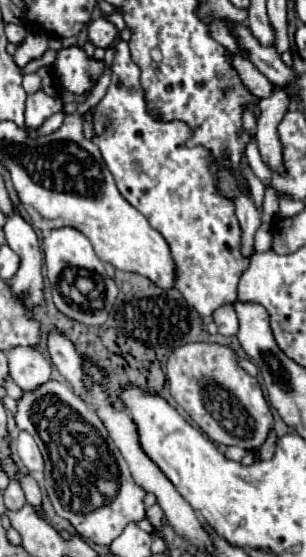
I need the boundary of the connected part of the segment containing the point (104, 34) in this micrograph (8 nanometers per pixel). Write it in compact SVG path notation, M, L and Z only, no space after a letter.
M99 18L99 20L93 20L89 24L89 40L95 44L95 46L101 46L101 48L107 48L113 44L113 40L117 38L119 30L115 28L115 24L111 24L109 20L105 18Z

